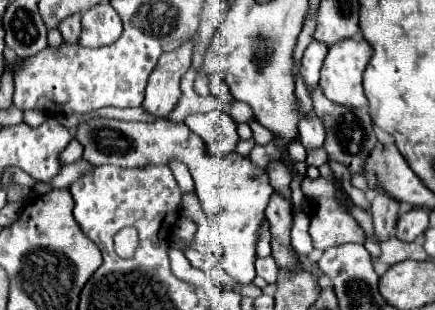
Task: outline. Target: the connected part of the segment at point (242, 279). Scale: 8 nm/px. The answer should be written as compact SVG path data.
M92 117L74 129L74 139L84 147L84 159L92 165L116 165L116 167L144 167L144 165L166 165L172 159L180 159L188 165L196 183L196 193L202 203L216 241L222 245L222 257L218 267L226 271L236 283L248 285L254 281L254 259L256 259L256 231L264 217L266 203L272 195L272 185L264 169L252 165L250 159L230 153L226 157L208 157L204 143L184 123L170 123L158 119L156 123L120 121L108 117Z

